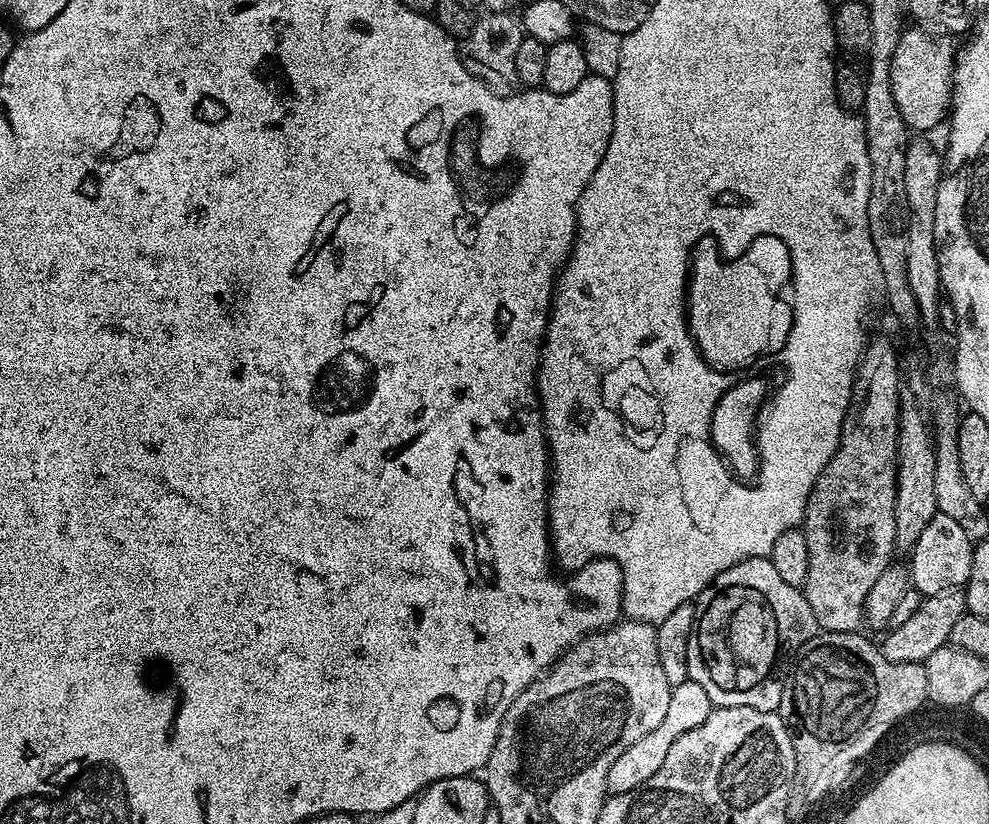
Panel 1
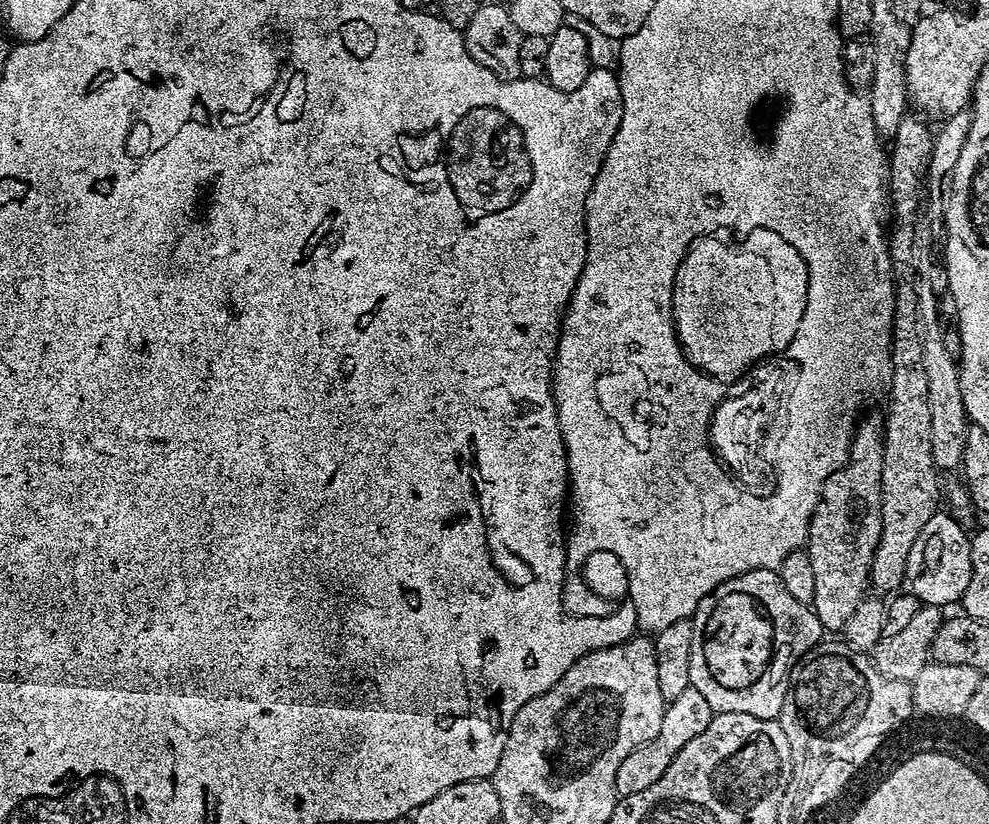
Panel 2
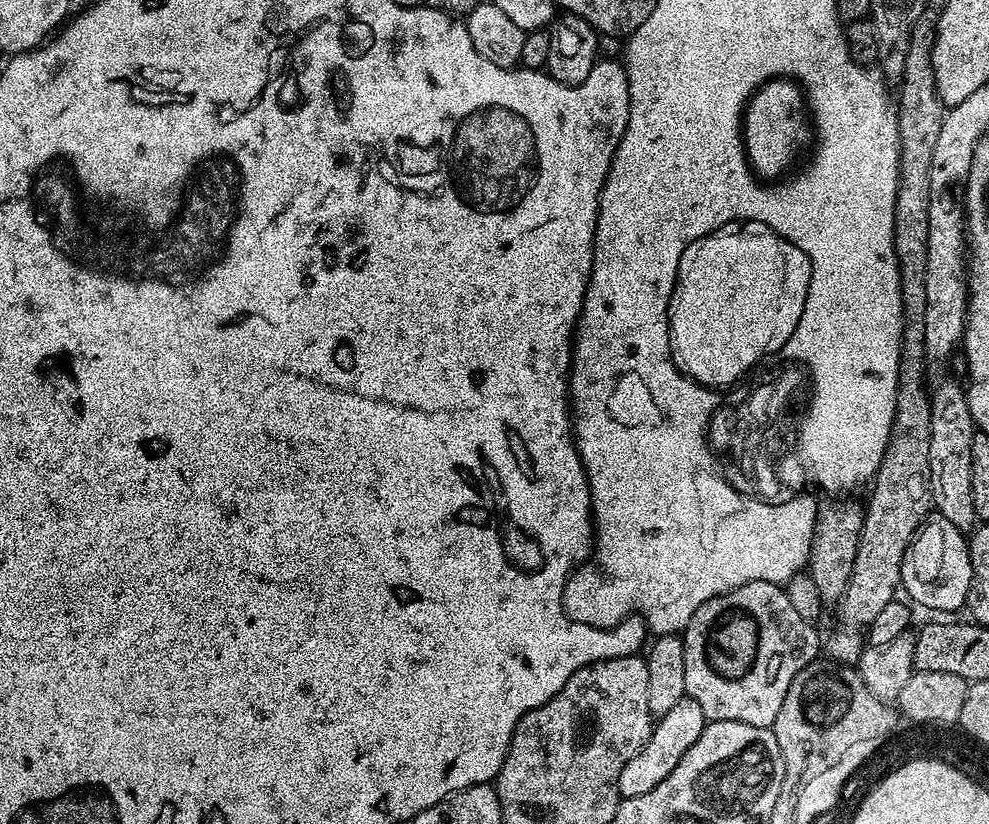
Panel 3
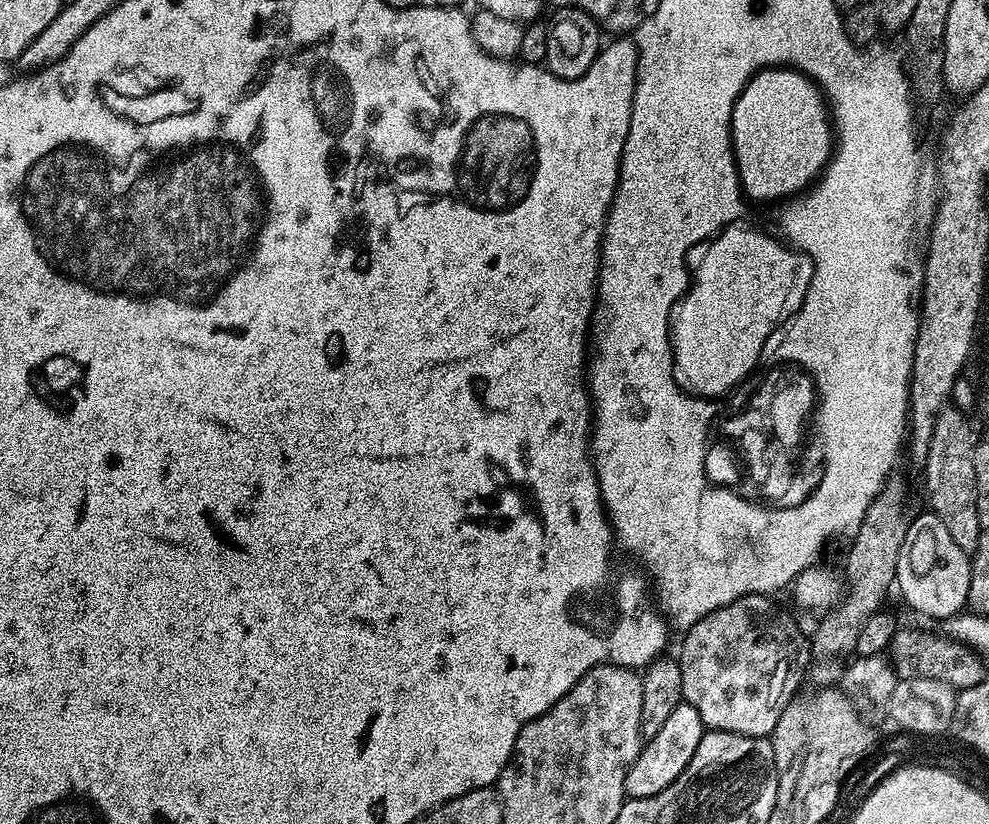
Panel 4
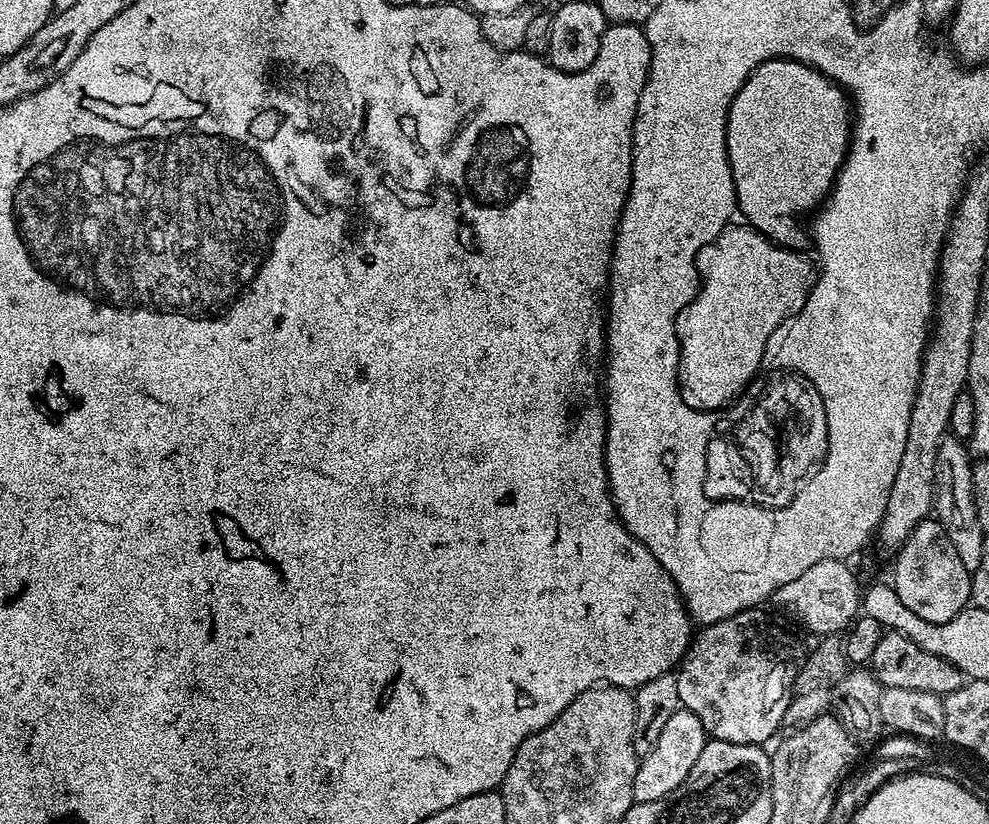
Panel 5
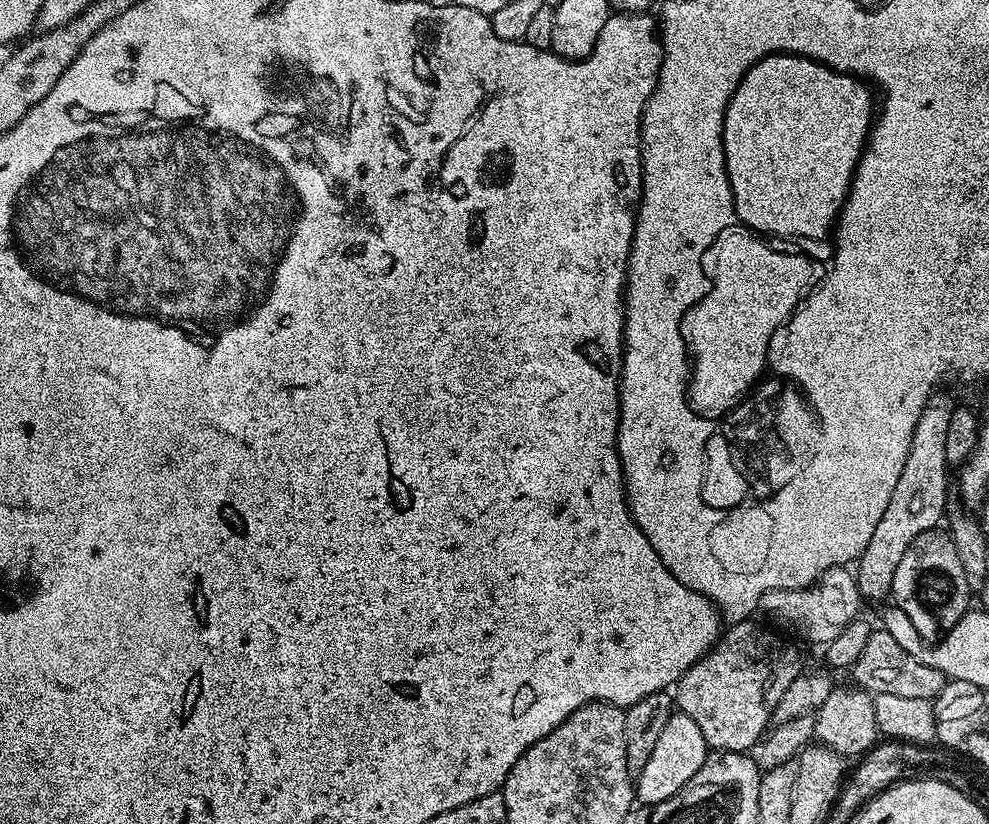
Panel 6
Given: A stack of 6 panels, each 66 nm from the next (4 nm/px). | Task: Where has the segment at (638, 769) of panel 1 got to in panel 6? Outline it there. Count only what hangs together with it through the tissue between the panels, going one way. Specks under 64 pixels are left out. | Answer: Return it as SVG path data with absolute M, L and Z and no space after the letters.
M679 710L673 711L670 722L666 722L649 760L646 761L646 766L642 766L642 770L635 777L635 799L644 806L666 802L666 798L678 794L678 790L682 790L682 786L686 786L686 782L690 782L690 778L694 778L694 774L702 770L709 755L706 738L702 738L702 730L698 730L694 718Z

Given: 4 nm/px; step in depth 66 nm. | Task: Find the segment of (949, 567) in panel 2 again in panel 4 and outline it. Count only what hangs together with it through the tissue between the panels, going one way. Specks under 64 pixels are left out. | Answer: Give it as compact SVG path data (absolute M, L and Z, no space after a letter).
M931 510L921 516L913 515L906 530L905 540L898 554L895 587L900 587L900 596L916 612L943 622L950 616L965 611L970 594L972 561L953 536L946 530L945 523Z

